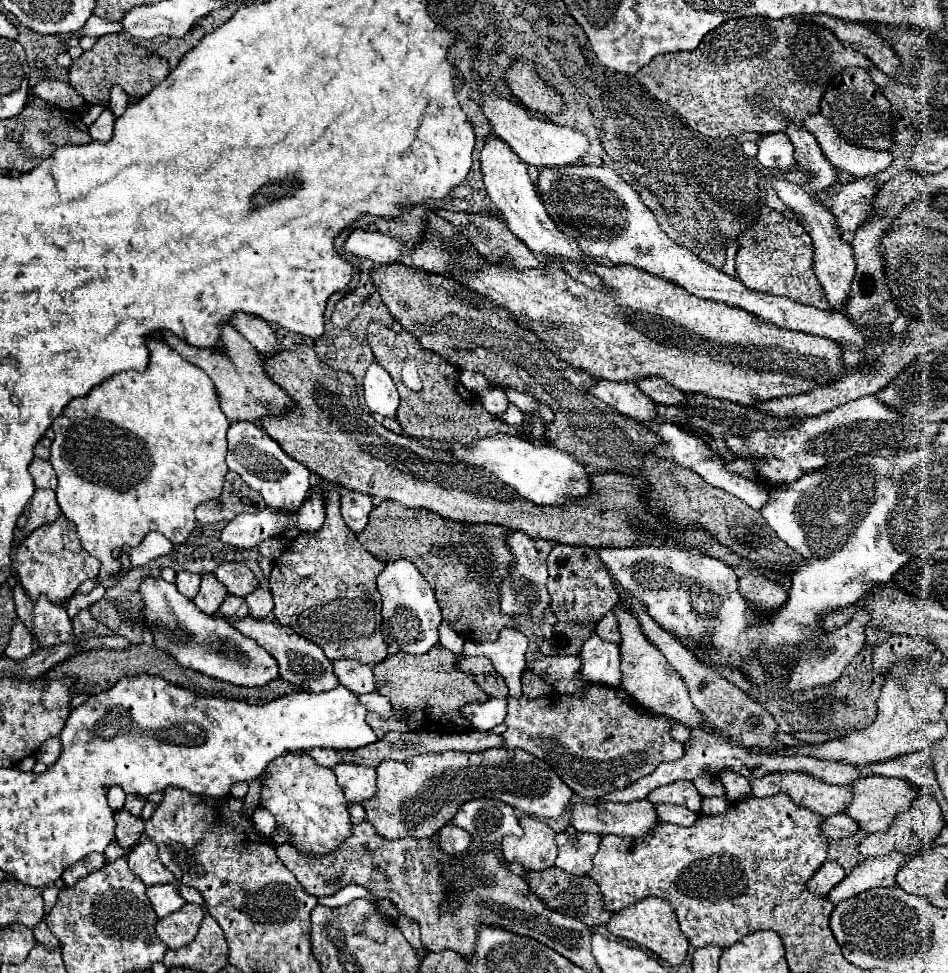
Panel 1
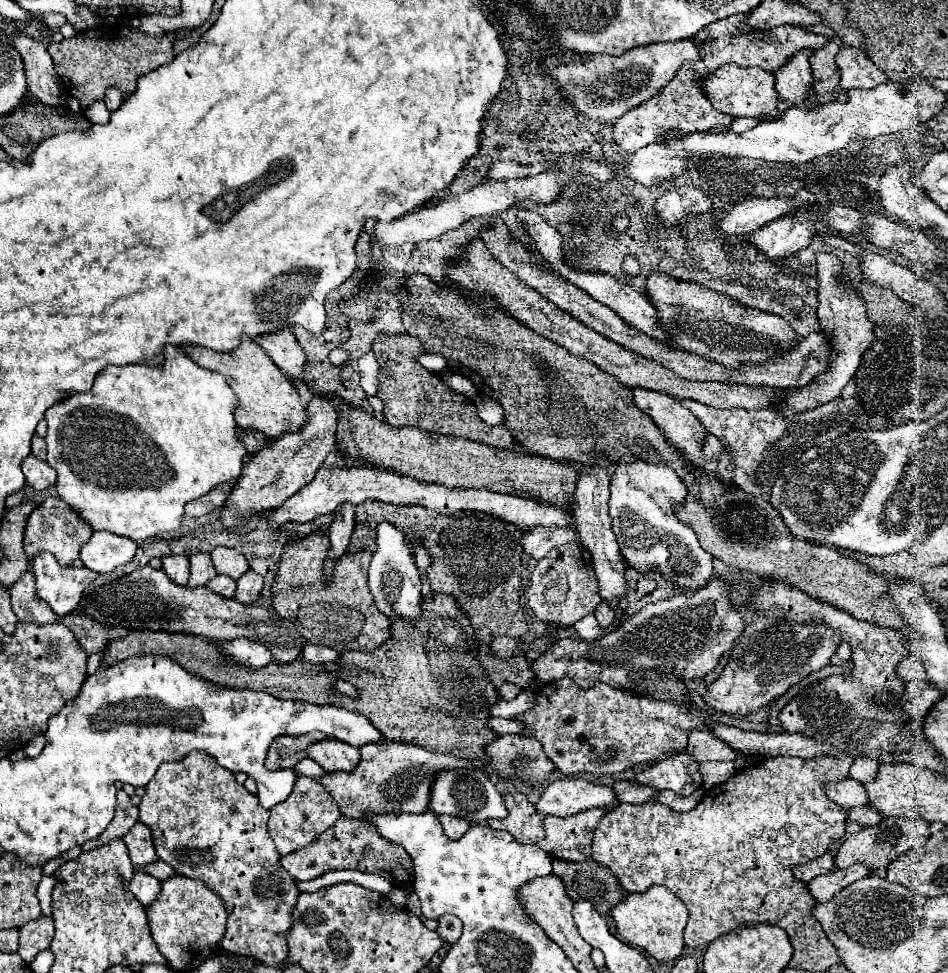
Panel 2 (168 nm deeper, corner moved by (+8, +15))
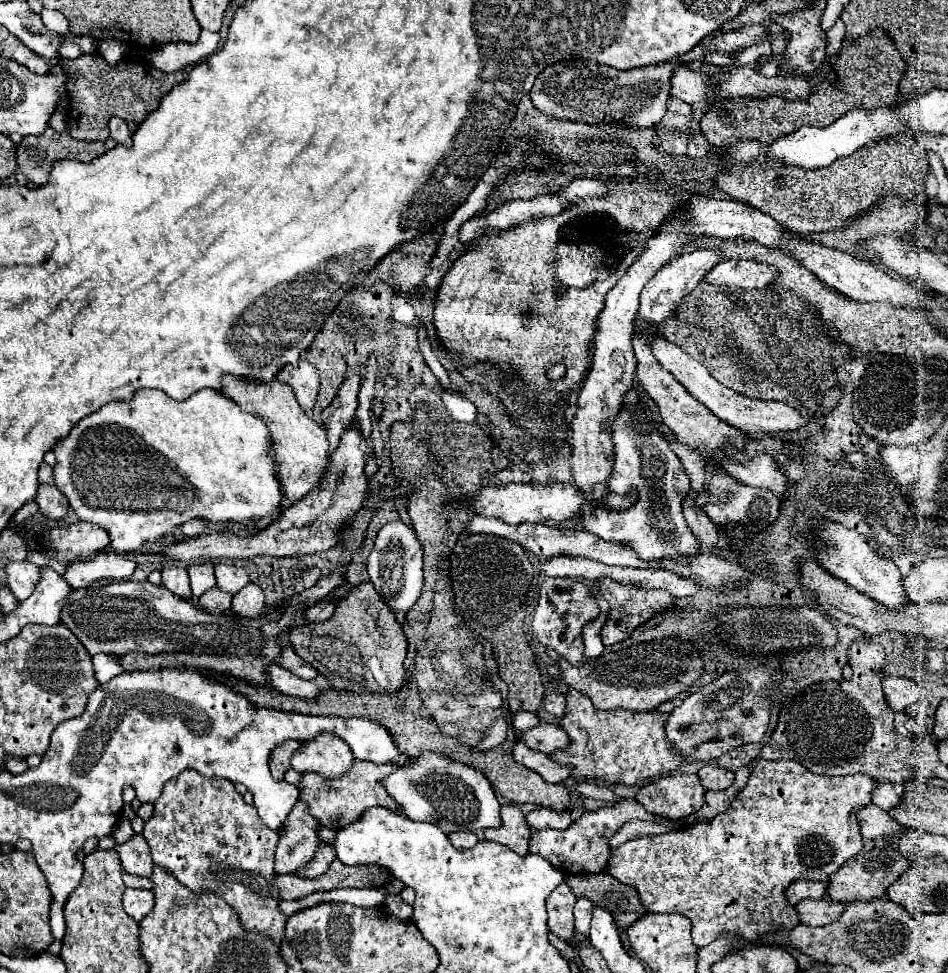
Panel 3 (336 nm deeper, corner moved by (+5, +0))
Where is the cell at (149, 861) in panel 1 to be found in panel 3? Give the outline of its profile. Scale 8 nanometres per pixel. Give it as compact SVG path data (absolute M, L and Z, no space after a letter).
M133 835L131 841L117 845L115 851L119 853L121 865L127 873L139 875L139 877L151 877L153 861L151 861L149 845L143 839L143 835Z

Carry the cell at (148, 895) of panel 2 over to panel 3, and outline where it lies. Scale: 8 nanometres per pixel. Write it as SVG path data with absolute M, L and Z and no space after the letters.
M125 889L123 893L123 909L137 923L151 913L153 903L155 903L153 893L147 889Z

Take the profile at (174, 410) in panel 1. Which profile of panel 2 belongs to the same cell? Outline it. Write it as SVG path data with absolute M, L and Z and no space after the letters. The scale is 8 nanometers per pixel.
M166 344L164 346L164 364L162 366L140 366L140 364L128 364L128 366L106 366L94 380L94 386L90 392L78 392L68 396L66 400L54 404L46 410L46 422L48 422L48 464L58 472L56 478L56 492L58 496L92 528L92 530L108 530L118 536L128 536L132 540L146 540L150 536L158 536L162 532L178 530L180 518L184 516L184 504L190 500L196 500L216 488L218 484L238 478L242 470L242 458L246 456L244 446L236 440L236 422L232 416L232 410L236 406L234 392L228 388L222 374L216 374L212 370L206 370L192 362L180 348Z

